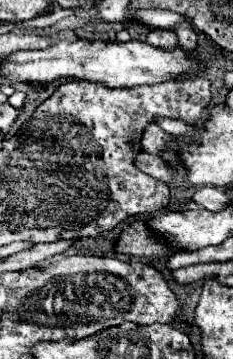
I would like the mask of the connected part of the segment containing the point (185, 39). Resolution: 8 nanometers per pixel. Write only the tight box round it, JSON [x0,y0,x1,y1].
[173,24,197,52]

